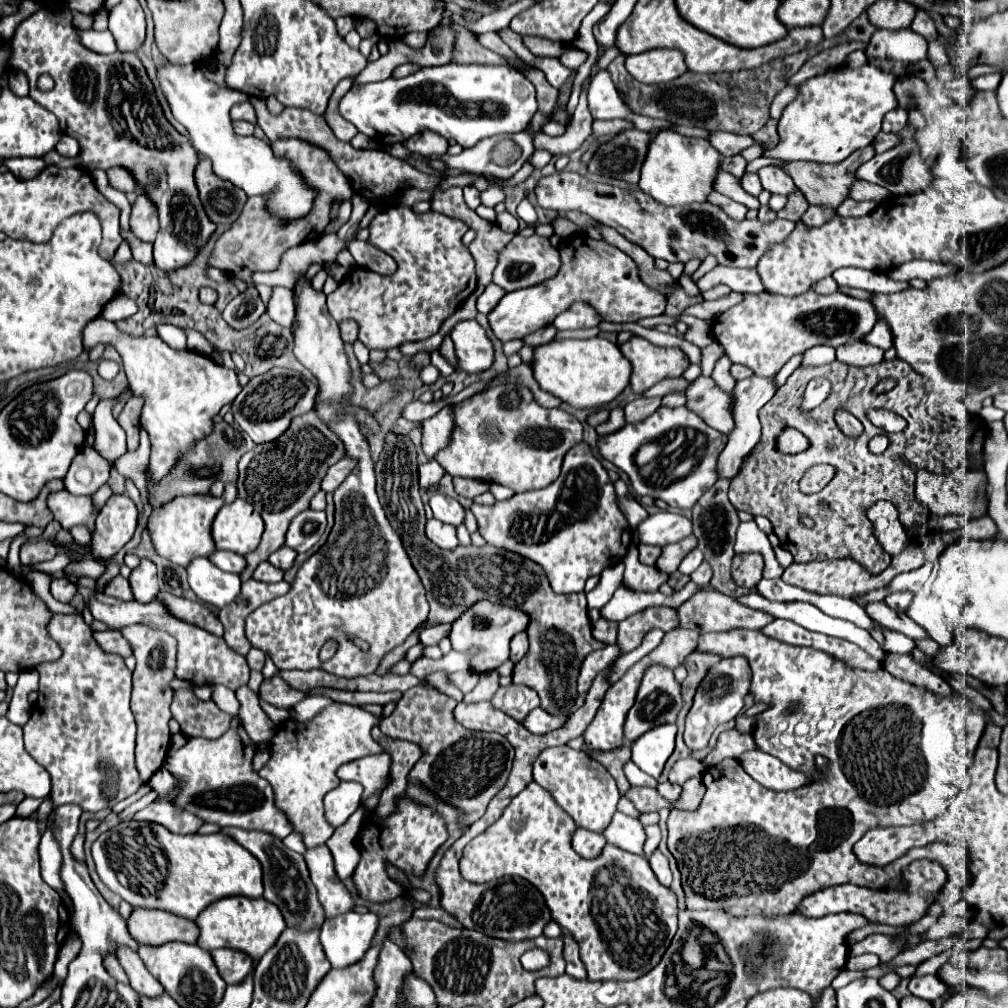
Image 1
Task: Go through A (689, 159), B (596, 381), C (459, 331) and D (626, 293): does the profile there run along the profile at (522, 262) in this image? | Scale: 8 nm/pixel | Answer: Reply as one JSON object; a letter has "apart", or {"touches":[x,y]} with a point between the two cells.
{"A":"apart","B":"apart","C":"apart","D":{"touches":[543,282]}}

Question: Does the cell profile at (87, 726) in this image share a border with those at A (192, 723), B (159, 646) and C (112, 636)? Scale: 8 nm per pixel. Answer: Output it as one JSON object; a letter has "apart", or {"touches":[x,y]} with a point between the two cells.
{"A":"apart","B":{"touches":[136,730]},"C":{"touches":[103,649]}}

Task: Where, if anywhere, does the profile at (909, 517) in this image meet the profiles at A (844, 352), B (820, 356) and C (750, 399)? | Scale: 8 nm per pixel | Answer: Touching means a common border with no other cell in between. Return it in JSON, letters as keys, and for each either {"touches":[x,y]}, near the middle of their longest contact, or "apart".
{"A":{"touches":[858,366]},"B":{"touches":[818,365]},"C":{"touches":[760,434]}}

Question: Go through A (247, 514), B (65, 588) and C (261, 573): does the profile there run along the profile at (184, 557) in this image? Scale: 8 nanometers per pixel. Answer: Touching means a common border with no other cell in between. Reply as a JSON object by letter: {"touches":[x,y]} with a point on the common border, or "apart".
{"A":{"touches":[211,526]},"B":"apart","C":"apart"}

